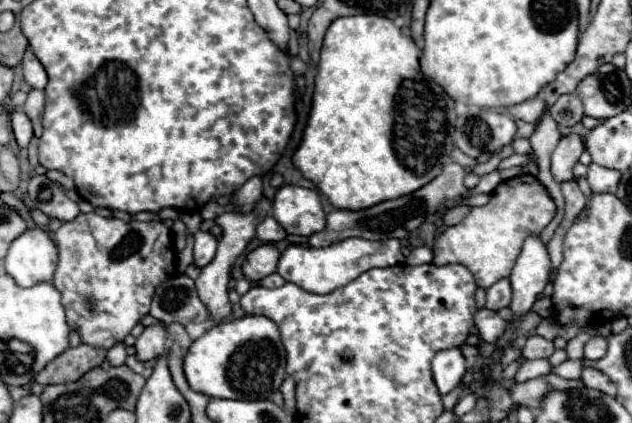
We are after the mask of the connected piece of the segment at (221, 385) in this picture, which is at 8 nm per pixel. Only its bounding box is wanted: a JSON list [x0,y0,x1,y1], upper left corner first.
[184,316,286,400]

